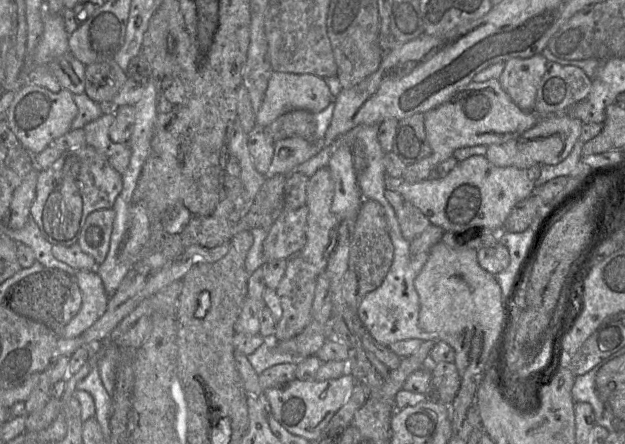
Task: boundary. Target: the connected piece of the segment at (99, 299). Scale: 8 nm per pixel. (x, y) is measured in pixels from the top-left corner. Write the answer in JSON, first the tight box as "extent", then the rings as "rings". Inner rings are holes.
{"extent":[63,270,110,337],"rings":[[[78,270],[74,280],[82,292],[82,305],[75,317],[65,326],[63,337],[80,337],[107,310],[110,296],[96,270]]]}

